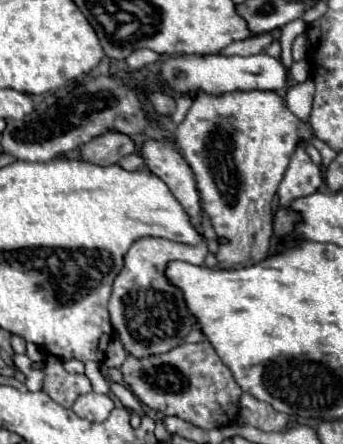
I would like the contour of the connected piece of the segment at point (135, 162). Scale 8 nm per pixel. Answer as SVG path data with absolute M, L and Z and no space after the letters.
M134 153L134 155L128 155L126 159L120 159L118 165L126 167L128 171L136 171L136 169L144 169L146 161L144 161L144 157L140 153Z

